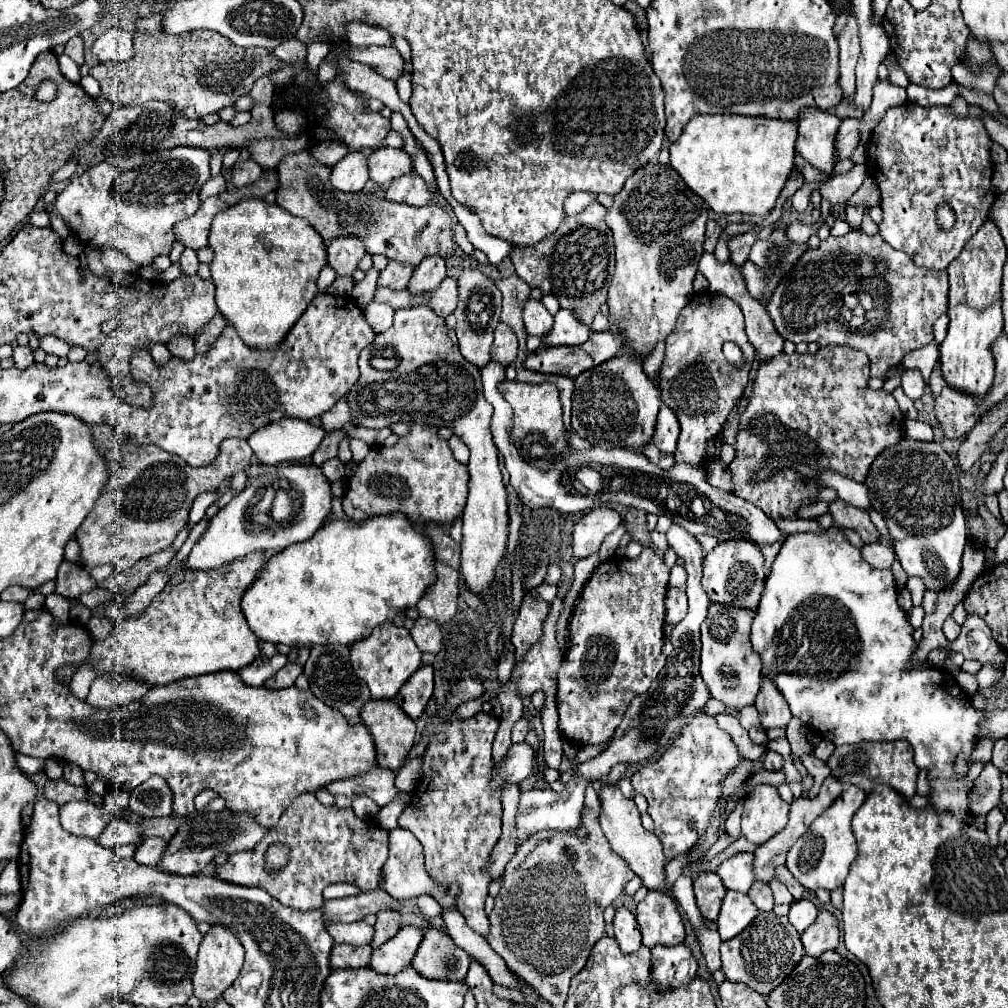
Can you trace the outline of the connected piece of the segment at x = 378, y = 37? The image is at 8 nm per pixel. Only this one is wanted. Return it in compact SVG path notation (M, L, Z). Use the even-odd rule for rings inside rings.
M349 22L345 26L345 40L351 46L365 46L365 44L379 44L379 46L391 46L393 38L389 32L363 24L363 22Z

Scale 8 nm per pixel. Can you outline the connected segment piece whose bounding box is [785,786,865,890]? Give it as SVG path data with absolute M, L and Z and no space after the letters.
M845 786L841 796L811 824L811 834L801 836L793 848L787 852L785 866L795 876L795 880L805 886L807 890L835 890L841 888L845 882L845 876L849 872L851 862L857 856L857 844L851 830L851 818L859 810L859 806L865 802L865 792L857 786Z

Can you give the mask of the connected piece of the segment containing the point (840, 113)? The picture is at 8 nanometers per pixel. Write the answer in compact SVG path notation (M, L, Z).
M846 100L841 101L838 105L835 107L835 115L840 119L846 119L846 118L861 118L863 116L863 112L861 110L853 109L850 106L848 106L848 102Z

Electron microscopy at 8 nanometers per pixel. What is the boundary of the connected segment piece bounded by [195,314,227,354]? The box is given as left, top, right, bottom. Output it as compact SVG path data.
M215 314L215 318L205 326L205 330L195 336L195 350L197 350L197 354L205 354L209 350L209 346L219 338L219 334L223 332L225 326L227 326L225 316L223 314Z

